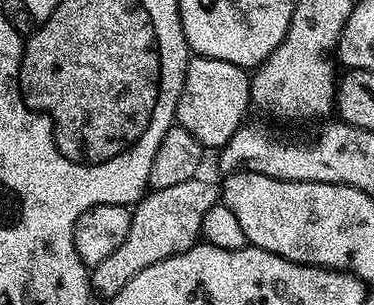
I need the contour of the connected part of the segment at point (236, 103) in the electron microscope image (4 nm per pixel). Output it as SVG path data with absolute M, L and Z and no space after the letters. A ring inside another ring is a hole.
M190 56L185 72L183 91L177 104L176 124L183 126L206 150L220 150L227 144L231 135L246 124L245 112L250 112L249 83L251 77L240 65L211 59L210 57Z

